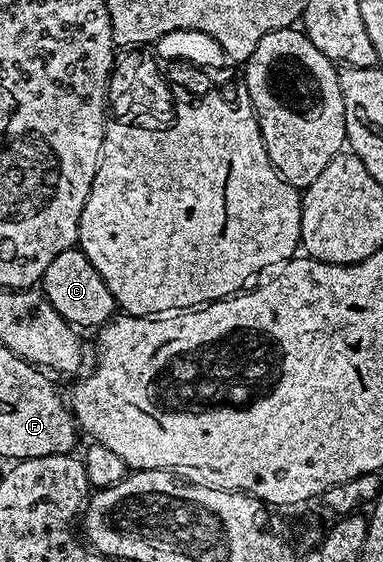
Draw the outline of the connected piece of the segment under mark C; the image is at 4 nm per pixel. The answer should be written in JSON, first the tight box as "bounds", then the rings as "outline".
{"bounds":[41,248,117,327],"outline":[[[82,248],[66,249],[45,267],[41,292],[53,303],[55,310],[73,326],[95,325],[102,327],[116,316],[117,304],[99,269],[84,255]]]}

